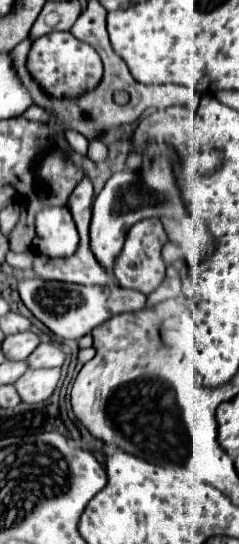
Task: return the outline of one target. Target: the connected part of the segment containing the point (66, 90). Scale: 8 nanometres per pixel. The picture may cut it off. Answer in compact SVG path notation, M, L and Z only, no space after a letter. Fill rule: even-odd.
M53 31L49 35L39 37L29 51L27 71L41 87L43 93L57 99L77 99L85 95L85 91L93 91L99 85L103 74L103 63L95 49L75 39L71 33Z

